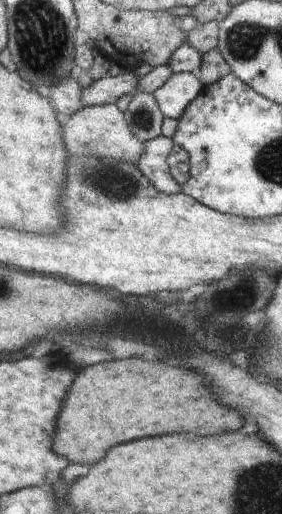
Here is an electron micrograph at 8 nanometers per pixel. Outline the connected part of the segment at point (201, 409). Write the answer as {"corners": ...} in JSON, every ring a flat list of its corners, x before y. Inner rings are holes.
{"corners":[[140,358,112,360,78,374,56,424,54,450,74,464,96,464,116,444,146,436,188,432,216,436,240,430,242,424,244,418,222,406,198,372,162,366,162,362,144,362]]}

